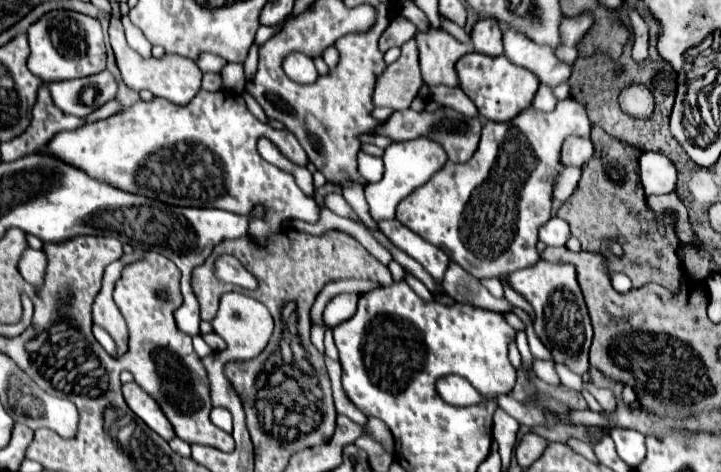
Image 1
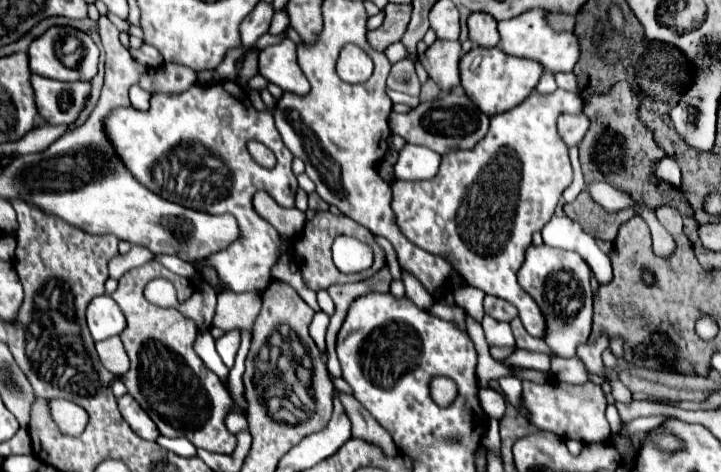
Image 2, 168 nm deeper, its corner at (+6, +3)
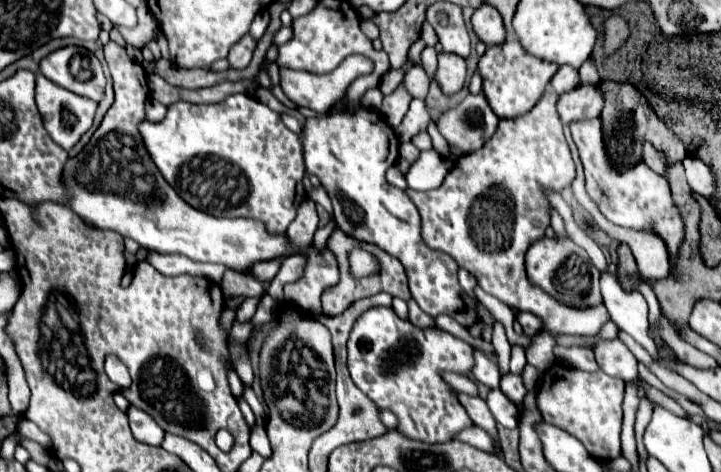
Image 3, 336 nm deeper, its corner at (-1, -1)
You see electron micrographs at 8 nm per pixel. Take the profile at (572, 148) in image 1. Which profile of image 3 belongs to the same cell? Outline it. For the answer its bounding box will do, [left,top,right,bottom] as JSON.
[557,85,603,125]

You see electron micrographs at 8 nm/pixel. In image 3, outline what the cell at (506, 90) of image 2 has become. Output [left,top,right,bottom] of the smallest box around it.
[479,41,559,119]

